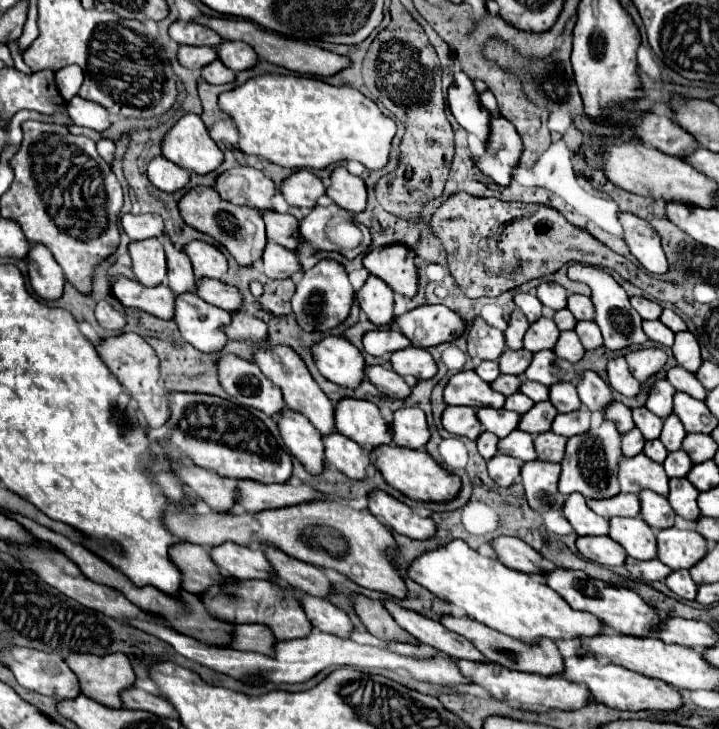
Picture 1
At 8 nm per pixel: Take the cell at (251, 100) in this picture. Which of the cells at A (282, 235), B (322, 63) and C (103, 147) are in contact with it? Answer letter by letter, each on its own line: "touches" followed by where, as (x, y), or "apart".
A: apart
B: touches (307, 74)
C: apart

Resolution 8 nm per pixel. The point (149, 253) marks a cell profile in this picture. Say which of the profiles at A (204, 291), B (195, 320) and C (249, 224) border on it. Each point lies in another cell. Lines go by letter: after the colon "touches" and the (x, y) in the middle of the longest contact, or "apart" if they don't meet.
A: apart
B: apart
C: apart

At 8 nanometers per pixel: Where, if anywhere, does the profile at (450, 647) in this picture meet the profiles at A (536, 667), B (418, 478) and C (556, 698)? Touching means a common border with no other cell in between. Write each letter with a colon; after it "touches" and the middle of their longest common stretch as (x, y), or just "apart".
A: touches (465, 638)
B: apart
C: touches (469, 660)

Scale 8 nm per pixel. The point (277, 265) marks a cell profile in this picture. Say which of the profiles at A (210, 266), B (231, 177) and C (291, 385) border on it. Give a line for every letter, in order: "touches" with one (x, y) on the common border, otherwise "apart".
A: apart
B: apart
C: apart

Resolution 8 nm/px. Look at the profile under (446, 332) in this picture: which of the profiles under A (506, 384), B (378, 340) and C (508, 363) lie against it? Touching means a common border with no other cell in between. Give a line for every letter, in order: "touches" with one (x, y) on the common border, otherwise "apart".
A: apart
B: touches (406, 337)
C: apart

